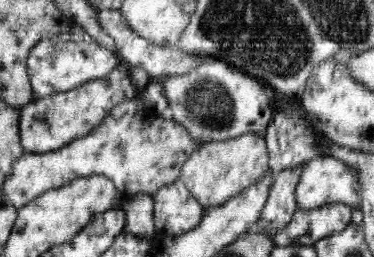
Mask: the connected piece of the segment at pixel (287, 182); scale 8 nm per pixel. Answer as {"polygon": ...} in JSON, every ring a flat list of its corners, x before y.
{"polygon":[[304,163,291,169,283,169,275,175,267,203,259,215,259,221,251,229,253,232,265,234,269,238,291,223,298,211,295,188,303,166]]}

